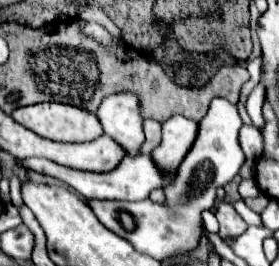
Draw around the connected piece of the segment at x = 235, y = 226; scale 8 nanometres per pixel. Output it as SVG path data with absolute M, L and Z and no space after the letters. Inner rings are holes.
M222 201L218 207L216 207L216 219L218 219L218 223L220 223L220 237L222 239L228 239L228 237L238 237L240 233L244 233L246 229L248 229L248 225L244 223L244 219L236 213L236 209L230 205L230 203L226 203L226 201Z

